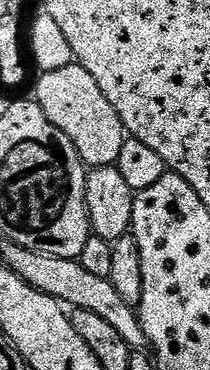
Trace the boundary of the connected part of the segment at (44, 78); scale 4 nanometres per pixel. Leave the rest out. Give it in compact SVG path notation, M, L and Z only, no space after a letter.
M79 65L44 72L37 83L35 101L47 113L51 125L55 125L67 137L71 137L71 145L79 153L86 168L111 167L116 164L119 149L123 149L127 132L119 113L115 113L115 105L107 101L103 89Z

